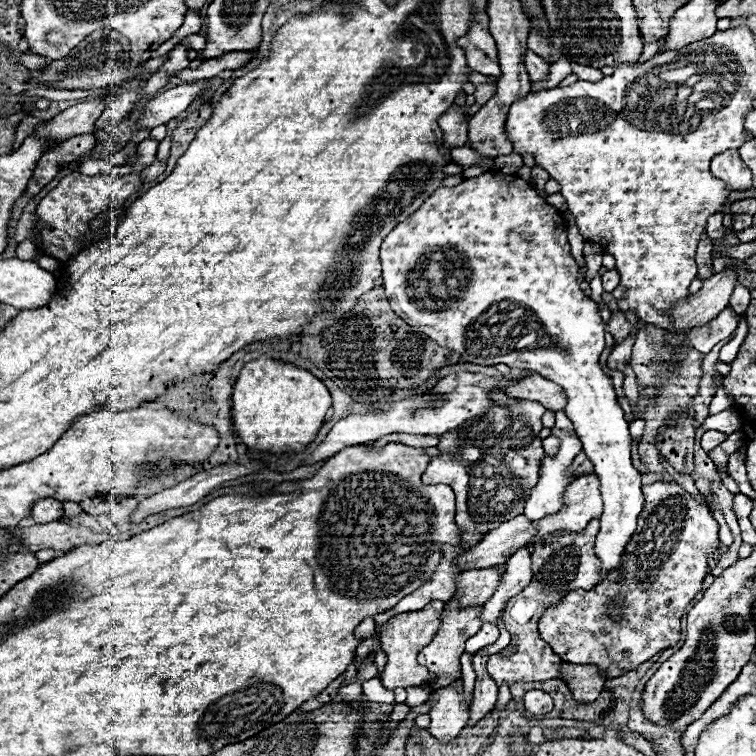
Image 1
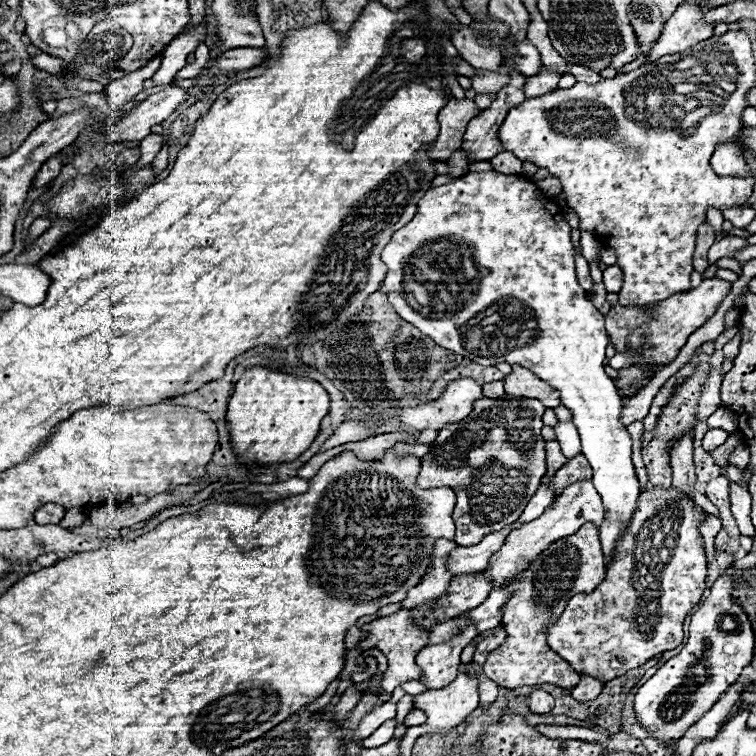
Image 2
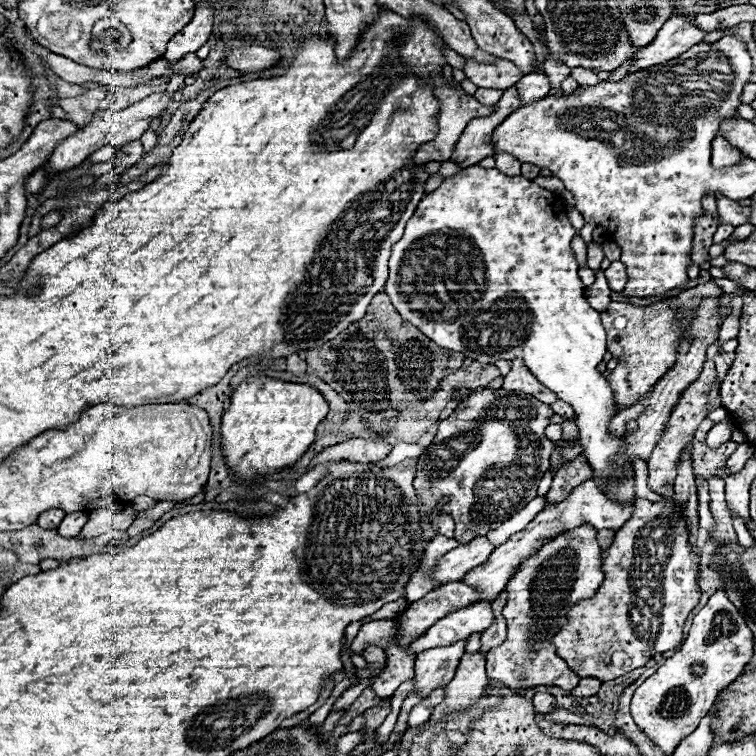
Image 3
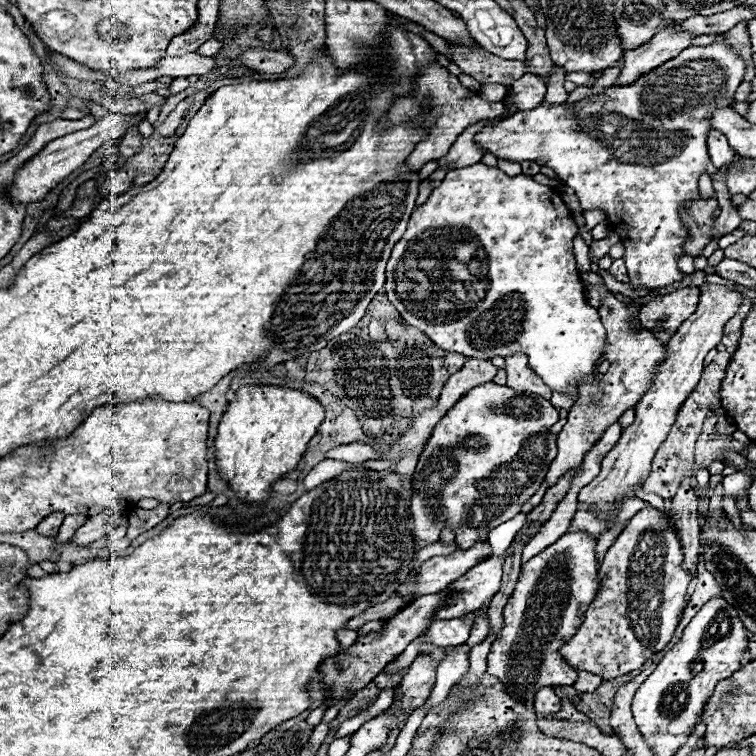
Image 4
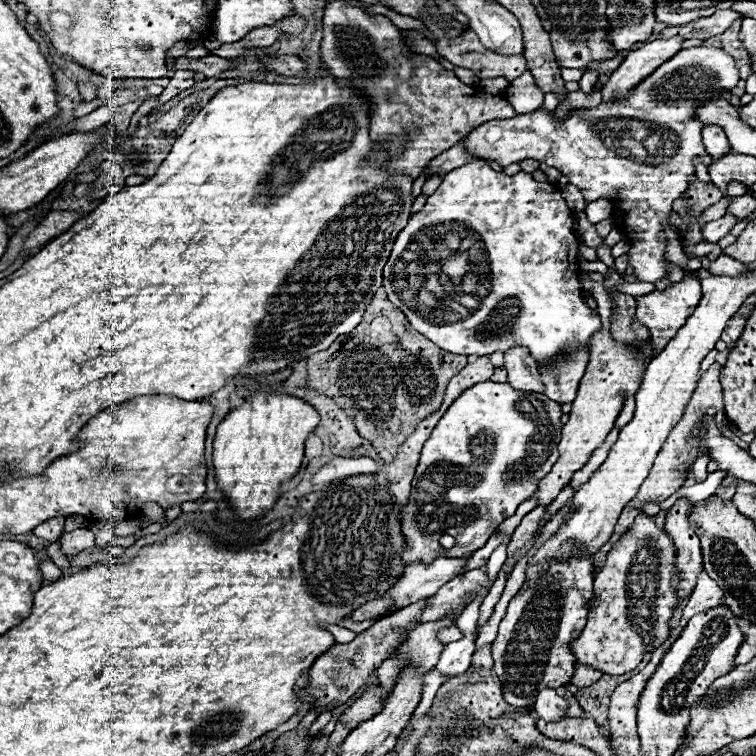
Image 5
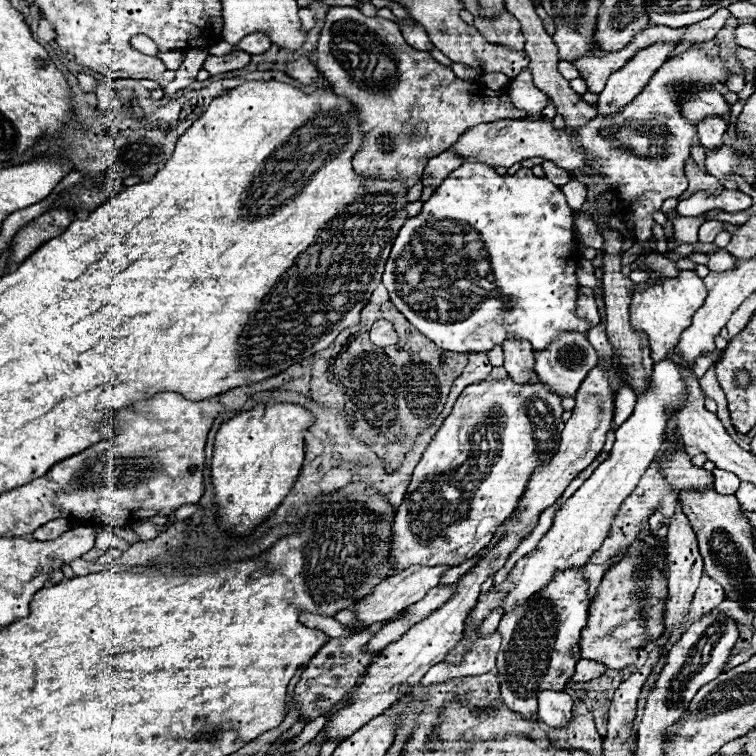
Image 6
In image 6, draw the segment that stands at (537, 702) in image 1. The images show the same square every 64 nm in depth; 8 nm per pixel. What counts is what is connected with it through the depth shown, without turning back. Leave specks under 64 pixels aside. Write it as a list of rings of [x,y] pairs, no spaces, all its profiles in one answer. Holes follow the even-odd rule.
[[[544,690],[538,696],[538,720],[558,728],[566,726],[574,718],[572,714],[572,698],[564,692]]]

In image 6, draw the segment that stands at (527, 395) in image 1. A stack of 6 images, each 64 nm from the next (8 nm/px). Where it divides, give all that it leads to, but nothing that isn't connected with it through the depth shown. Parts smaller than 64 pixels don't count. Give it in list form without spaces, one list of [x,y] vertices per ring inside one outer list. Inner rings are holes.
[[[526,340],[504,342],[504,368],[516,384],[528,384],[534,370],[534,350]]]

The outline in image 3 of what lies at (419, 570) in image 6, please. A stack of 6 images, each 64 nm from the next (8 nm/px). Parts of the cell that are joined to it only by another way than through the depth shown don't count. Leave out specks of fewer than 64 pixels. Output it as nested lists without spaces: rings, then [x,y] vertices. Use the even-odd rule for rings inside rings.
[[[486,536],[476,538],[470,544],[460,544],[440,558],[432,576],[440,584],[462,580],[462,576],[466,576],[466,572],[482,566],[488,560],[490,552],[494,552],[494,548],[496,546]]]

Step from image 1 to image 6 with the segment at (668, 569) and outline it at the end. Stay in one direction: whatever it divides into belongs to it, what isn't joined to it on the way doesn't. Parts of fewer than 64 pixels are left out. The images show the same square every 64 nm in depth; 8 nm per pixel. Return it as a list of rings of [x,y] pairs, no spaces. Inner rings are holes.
[[[636,540],[620,560],[612,562],[604,572],[596,596],[588,610],[588,624],[580,638],[580,656],[594,660],[610,670],[622,670],[632,666],[638,652],[644,648],[644,640],[658,640],[664,632],[664,604],[668,602],[668,586],[664,576],[666,550],[658,544]]]

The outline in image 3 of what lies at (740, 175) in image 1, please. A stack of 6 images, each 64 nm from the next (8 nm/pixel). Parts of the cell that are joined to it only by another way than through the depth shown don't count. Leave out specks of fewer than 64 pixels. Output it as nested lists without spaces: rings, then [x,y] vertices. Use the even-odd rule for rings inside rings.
[[[716,136],[714,144],[712,144],[712,166],[722,170],[722,168],[732,168],[736,164],[740,164],[742,160],[742,152],[738,152],[738,148],[730,146],[726,138]]]

